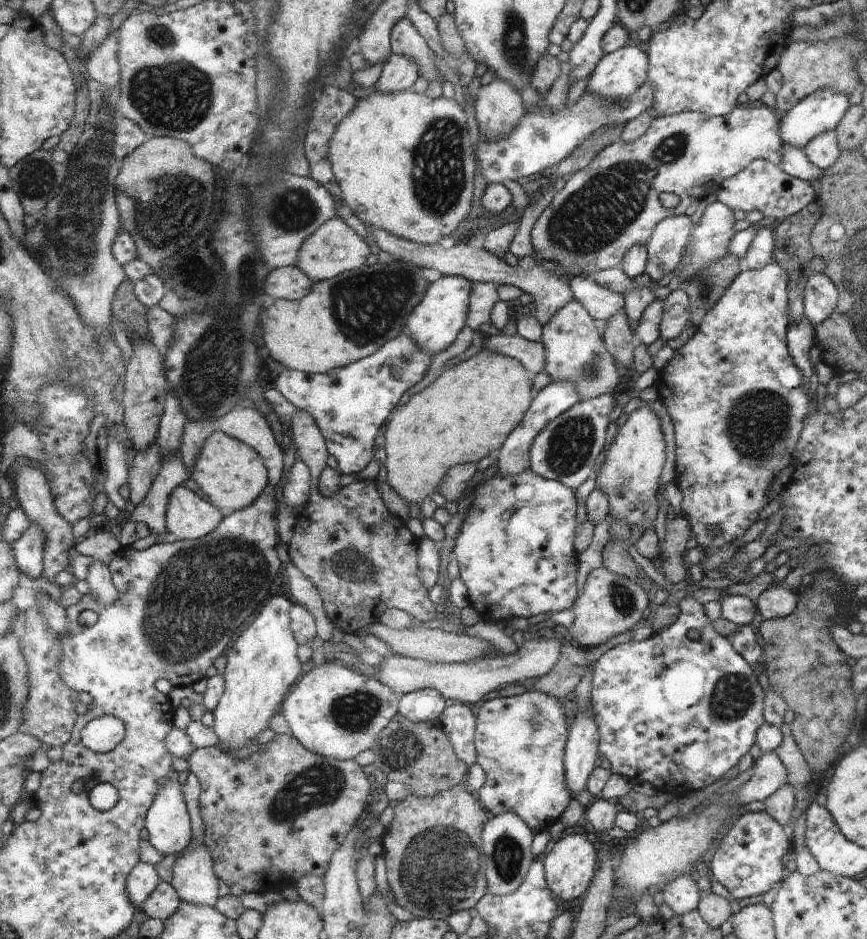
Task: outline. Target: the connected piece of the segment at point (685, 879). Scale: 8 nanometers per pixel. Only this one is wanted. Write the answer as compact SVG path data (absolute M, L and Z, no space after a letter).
M688 874L670 882L663 892L663 898L676 914L683 915L697 910L700 893L696 881Z

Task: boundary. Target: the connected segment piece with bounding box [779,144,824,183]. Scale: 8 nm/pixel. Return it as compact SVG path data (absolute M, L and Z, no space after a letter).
M783 144L782 150L784 150L784 154L782 154L782 162L780 162L779 167L784 172L811 183L821 182L822 178L824 178L824 170L814 166L806 158L803 149L790 146L790 144Z

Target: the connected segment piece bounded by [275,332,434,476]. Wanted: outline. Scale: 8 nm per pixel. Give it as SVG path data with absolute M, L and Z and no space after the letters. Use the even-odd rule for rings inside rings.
M410 333L390 340L378 353L329 373L307 373L285 368L276 379L282 394L299 409L316 417L326 437L331 460L341 472L360 474L376 458L376 440L390 414L398 409L406 390L420 384L434 364Z

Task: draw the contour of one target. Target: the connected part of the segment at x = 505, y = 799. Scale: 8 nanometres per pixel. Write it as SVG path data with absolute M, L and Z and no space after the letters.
M521 690L513 697L501 697L486 701L478 717L478 732L476 746L478 763L487 773L487 781L478 790L481 801L492 810L496 816L502 814L518 814L534 832L547 830L564 816L575 800L568 790L567 783L567 744L571 728L566 720L566 702L552 694L531 691L524 693Z

